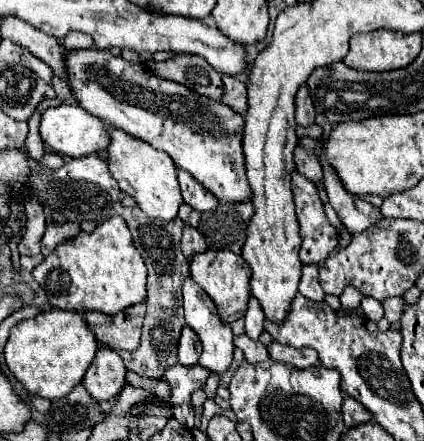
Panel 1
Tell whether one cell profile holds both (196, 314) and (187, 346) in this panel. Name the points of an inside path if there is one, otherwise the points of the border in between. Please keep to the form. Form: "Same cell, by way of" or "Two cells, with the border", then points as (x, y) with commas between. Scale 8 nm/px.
Two cells, with the border (185, 325), (191, 327), (195, 331), (195, 334), (200, 338), (201, 348), (203, 348), (203, 351), (200, 355), (198, 364)

